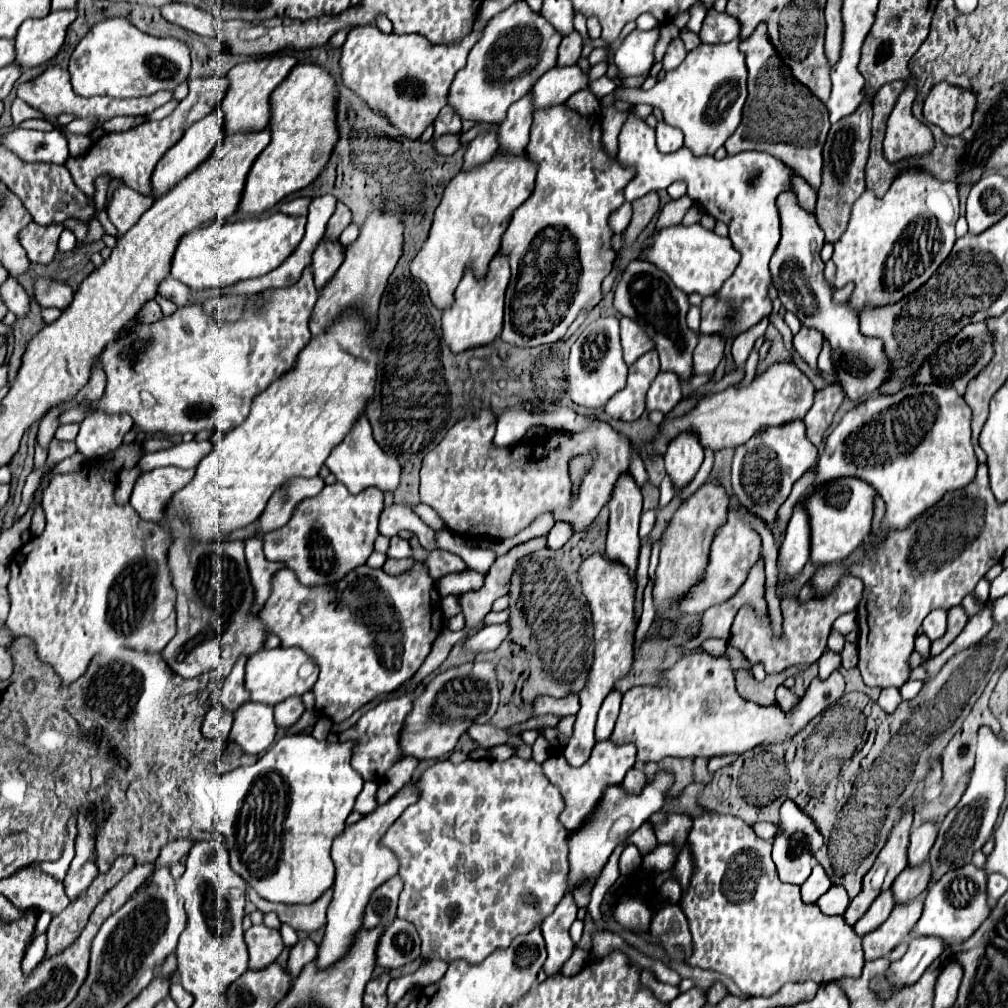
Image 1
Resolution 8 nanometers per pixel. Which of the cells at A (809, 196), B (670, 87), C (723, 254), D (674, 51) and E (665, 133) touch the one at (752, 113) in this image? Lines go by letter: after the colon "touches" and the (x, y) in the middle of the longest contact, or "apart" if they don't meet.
A: touches (805, 180)
B: touches (747, 94)
C: apart
D: apart
E: apart

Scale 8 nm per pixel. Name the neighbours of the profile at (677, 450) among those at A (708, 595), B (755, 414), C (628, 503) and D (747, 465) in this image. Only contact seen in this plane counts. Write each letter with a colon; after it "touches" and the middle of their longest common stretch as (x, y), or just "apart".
A: apart
B: touches (679, 433)
C: apart
D: apart

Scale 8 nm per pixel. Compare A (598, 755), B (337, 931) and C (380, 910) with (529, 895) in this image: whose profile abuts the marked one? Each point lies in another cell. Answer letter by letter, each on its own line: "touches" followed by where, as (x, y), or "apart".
A: touches (561, 797)
B: touches (391, 825)
C: touches (399, 893)

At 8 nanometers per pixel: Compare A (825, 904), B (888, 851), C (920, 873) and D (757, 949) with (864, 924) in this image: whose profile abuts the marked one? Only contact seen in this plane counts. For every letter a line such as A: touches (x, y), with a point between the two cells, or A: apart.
A: apart
B: touches (871, 904)
C: touches (892, 897)
D: touches (855, 932)

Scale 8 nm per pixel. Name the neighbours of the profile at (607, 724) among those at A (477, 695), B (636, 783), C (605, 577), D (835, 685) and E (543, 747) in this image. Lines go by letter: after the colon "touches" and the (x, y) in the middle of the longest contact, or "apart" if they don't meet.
A: apart
B: apart
C: touches (597, 714)
D: touches (617, 717)
E: apart

